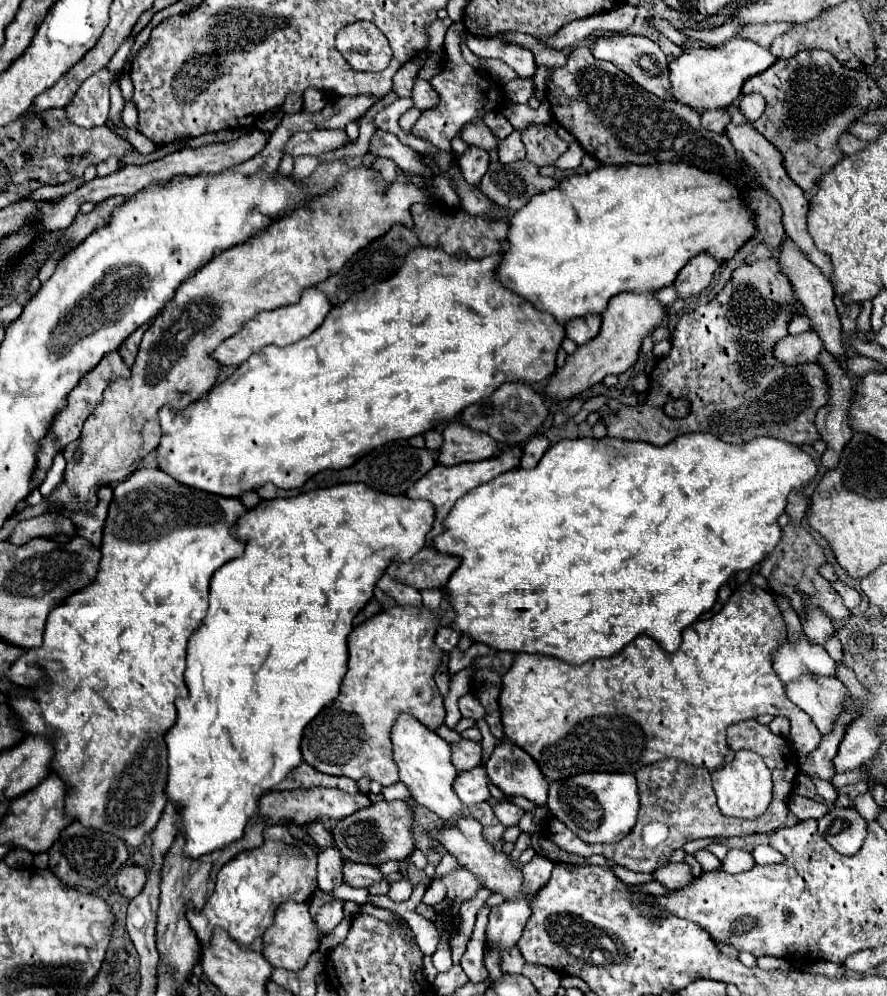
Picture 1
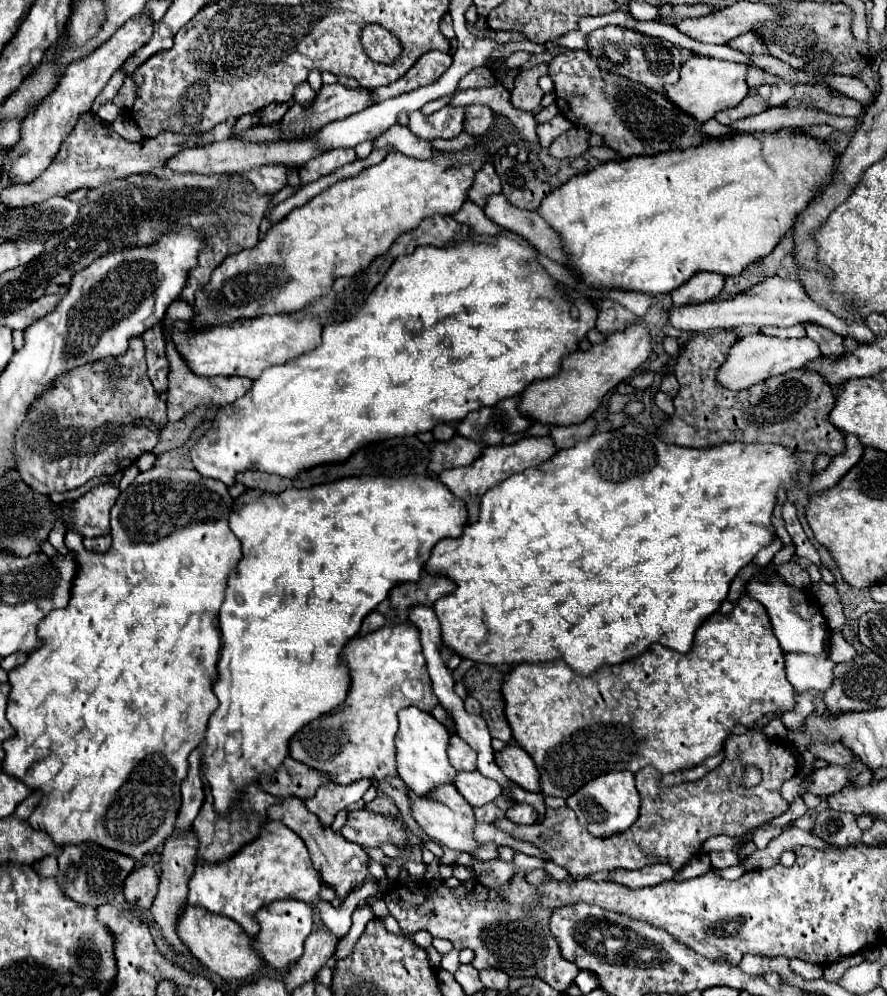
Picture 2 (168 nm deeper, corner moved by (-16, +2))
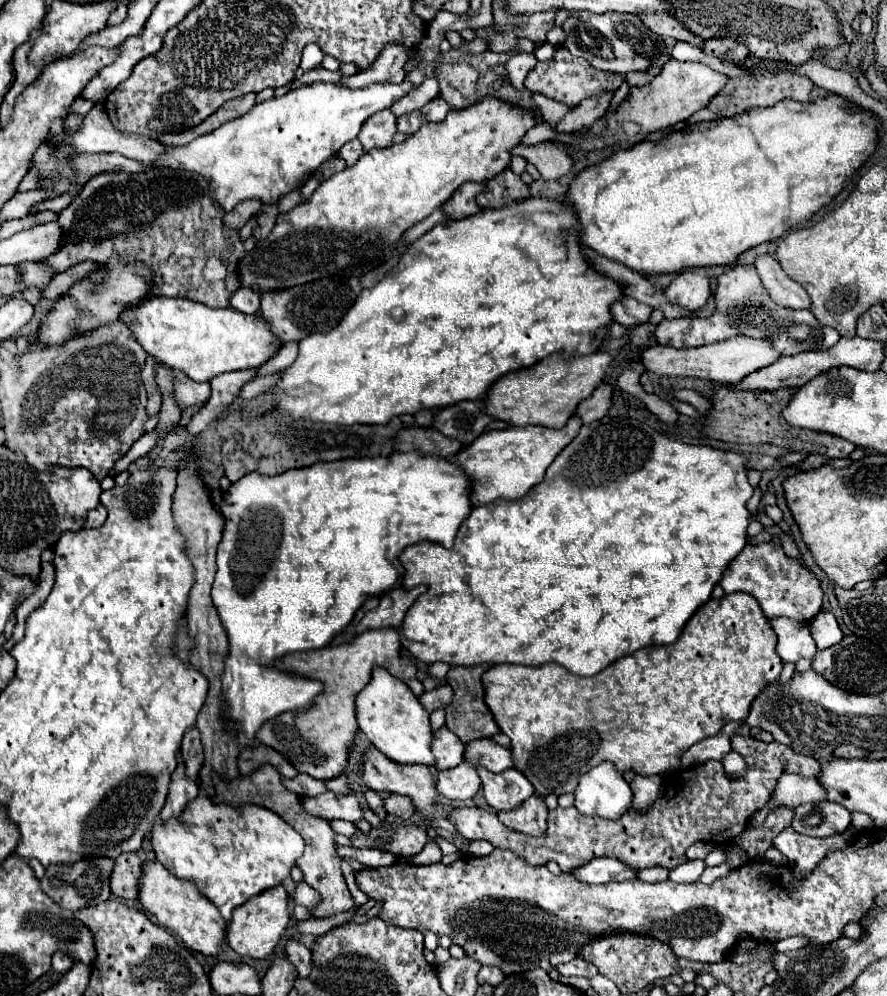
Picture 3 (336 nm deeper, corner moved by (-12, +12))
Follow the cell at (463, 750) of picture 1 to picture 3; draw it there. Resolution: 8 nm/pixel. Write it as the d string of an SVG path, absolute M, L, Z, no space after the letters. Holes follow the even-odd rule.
M446 726L434 732L432 738L432 754L436 758L434 766L436 770L448 770L456 764L464 762L464 744L458 740L454 732L450 732Z

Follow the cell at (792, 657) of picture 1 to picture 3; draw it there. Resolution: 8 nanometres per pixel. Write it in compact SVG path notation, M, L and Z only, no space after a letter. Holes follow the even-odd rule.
M746 544L744 550L728 564L722 574L720 586L726 594L730 592L746 592L754 596L766 618L786 616L798 622L810 622L822 606L822 588L816 576L806 570L796 558L784 554L780 544Z

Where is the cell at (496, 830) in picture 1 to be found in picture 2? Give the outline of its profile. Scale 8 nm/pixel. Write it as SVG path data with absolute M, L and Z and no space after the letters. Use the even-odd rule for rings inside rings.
M486 842L486 844L482 844L472 856L478 858L478 860L492 860L492 858L498 858L498 844L496 844L496 842Z

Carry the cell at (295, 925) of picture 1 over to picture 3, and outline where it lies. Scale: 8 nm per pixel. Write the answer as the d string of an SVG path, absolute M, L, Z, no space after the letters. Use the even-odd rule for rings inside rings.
M284 886L268 888L260 896L254 896L236 912L232 912L232 920L226 924L226 942L228 946L240 954L240 956L250 956L250 958L266 958L272 954L274 946L280 942L282 932L290 924L290 898L284 890Z

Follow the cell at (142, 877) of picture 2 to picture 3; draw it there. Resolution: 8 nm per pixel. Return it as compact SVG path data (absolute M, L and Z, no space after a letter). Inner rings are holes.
M120 854L114 860L110 890L114 896L132 900L138 896L138 876L142 872L142 860L136 854Z

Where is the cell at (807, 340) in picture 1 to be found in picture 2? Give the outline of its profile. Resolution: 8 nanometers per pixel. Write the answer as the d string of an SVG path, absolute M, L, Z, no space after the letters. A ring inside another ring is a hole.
M750 334L740 338L740 342L736 342L730 348L728 360L724 362L724 366L718 372L718 382L730 390L744 390L748 386L754 386L760 380L766 380L770 376L778 376L778 374L786 374L788 370L796 370L802 368L808 362L814 362L822 358L822 352L818 348L818 344L814 340L806 338L774 338L774 336L766 336L766 334Z

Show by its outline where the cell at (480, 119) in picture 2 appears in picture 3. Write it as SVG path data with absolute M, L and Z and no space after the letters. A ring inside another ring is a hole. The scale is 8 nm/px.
M440 64L440 68L434 68L436 80L440 84L442 98L452 108L466 108L474 104L476 98L476 80L478 72L468 64Z

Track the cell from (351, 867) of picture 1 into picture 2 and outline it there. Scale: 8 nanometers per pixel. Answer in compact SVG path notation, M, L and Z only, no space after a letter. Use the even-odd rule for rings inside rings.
M294 796L284 798L280 804L276 804L276 806L272 806L268 810L268 816L270 816L270 820L284 822L290 830L294 830L306 842L308 852L312 856L312 862L314 862L316 870L320 872L322 880L336 890L338 898L346 898L348 892L352 892L356 886L362 886L370 878L370 872L368 872L368 860L370 860L370 856L360 846L344 840L332 828L322 826L318 822L318 818L304 806L304 800L294 798Z

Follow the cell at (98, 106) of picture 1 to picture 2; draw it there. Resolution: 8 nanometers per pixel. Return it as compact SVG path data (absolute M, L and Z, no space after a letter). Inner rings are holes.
M106 102L106 104L102 104L102 106L98 108L96 114L98 114L104 122L114 122L120 112L118 112L118 106L116 106L114 102Z

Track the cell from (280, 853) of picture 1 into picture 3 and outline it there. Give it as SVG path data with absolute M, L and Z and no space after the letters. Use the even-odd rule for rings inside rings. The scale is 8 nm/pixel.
M208 796L192 800L188 812L184 812L184 820L156 824L150 842L156 860L176 878L192 880L226 922L230 922L232 910L248 898L288 878L290 868L304 852L302 836L268 808L252 804L232 808L224 802L214 804Z

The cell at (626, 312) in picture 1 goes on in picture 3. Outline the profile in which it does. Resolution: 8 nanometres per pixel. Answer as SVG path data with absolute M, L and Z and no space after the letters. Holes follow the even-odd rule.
M594 352L582 358L574 358L572 362L564 362L562 354L546 356L530 368L510 372L502 376L500 382L492 384L492 388L484 396L484 412L488 412L494 420L502 420L510 426L550 426L562 428L566 420L576 412L580 400L588 398L594 388L602 382L606 368L612 364L612 356L606 352Z

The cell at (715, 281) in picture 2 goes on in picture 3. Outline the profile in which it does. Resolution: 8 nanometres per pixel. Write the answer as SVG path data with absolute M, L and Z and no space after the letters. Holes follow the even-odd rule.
M690 268L682 272L666 290L664 296L670 304L676 304L684 310L696 312L710 298L710 282L704 268Z

